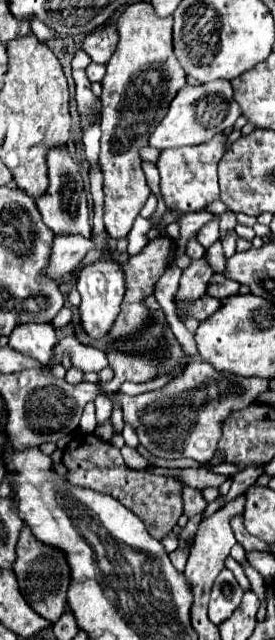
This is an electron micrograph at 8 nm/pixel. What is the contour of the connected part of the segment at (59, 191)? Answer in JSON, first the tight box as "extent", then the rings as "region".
{"extent":[36,144,90,238],"region":[[[58,144],[50,148],[46,154],[48,166],[48,190],[36,198],[44,224],[54,230],[54,234],[82,234],[90,238],[90,222],[88,222],[88,198],[84,190],[84,182],[80,176],[80,164],[70,154],[68,144]]]}

